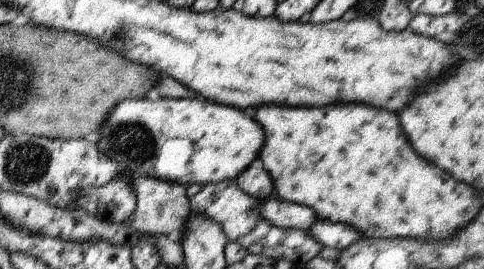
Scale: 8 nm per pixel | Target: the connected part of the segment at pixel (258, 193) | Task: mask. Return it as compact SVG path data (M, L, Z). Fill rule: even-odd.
M255 158L237 178L237 186L255 200L267 199L273 192L273 180L267 174L259 158Z

